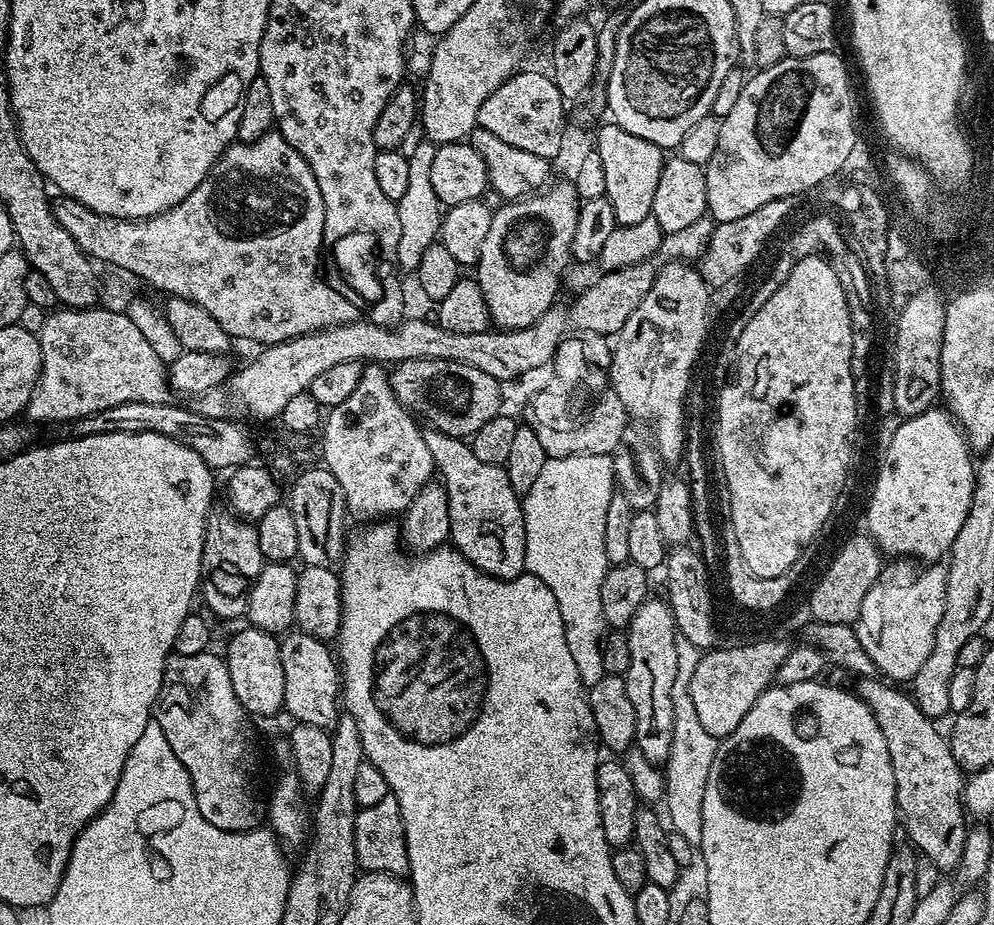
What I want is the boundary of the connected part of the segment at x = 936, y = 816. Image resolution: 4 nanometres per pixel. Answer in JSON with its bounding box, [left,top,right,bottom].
[854,678,969,870]

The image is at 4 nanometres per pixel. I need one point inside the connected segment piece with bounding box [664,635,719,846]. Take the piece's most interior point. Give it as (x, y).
(692, 752)

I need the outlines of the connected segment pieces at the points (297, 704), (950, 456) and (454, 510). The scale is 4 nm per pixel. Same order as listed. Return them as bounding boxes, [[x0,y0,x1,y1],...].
[[280,630,342,730],[867,406,976,562],[421,428,525,580]]

